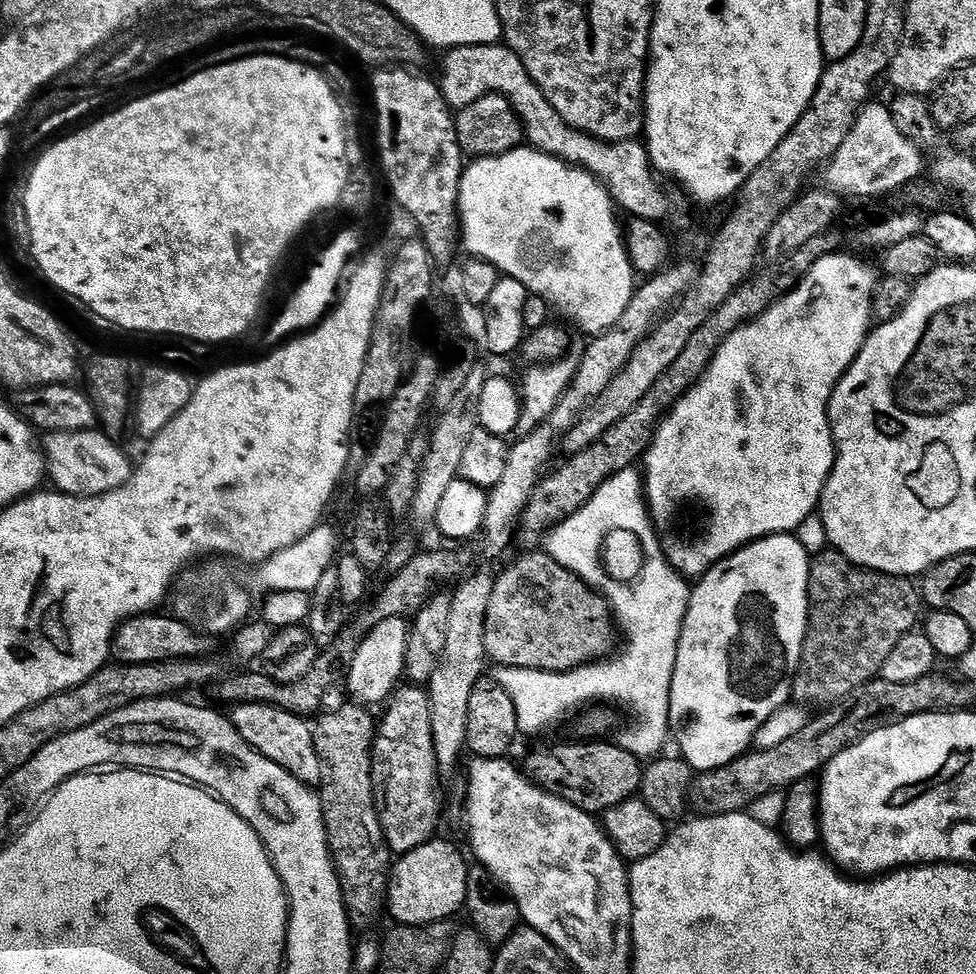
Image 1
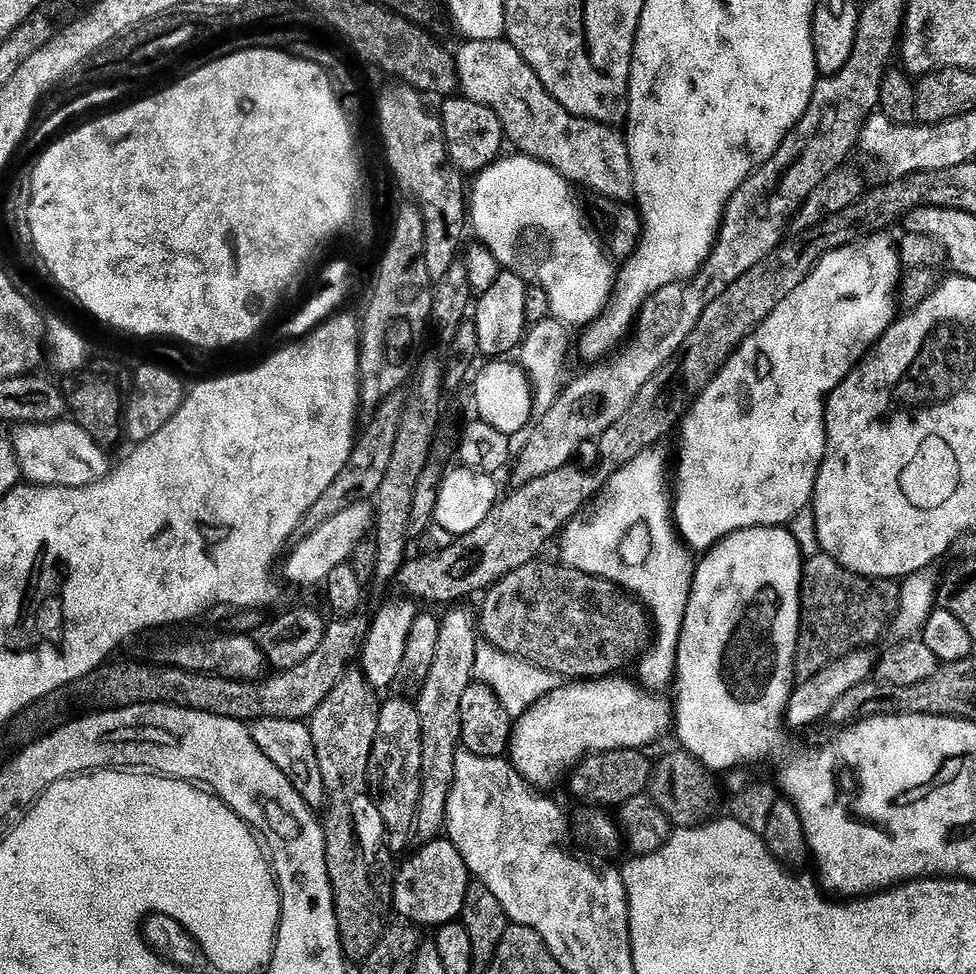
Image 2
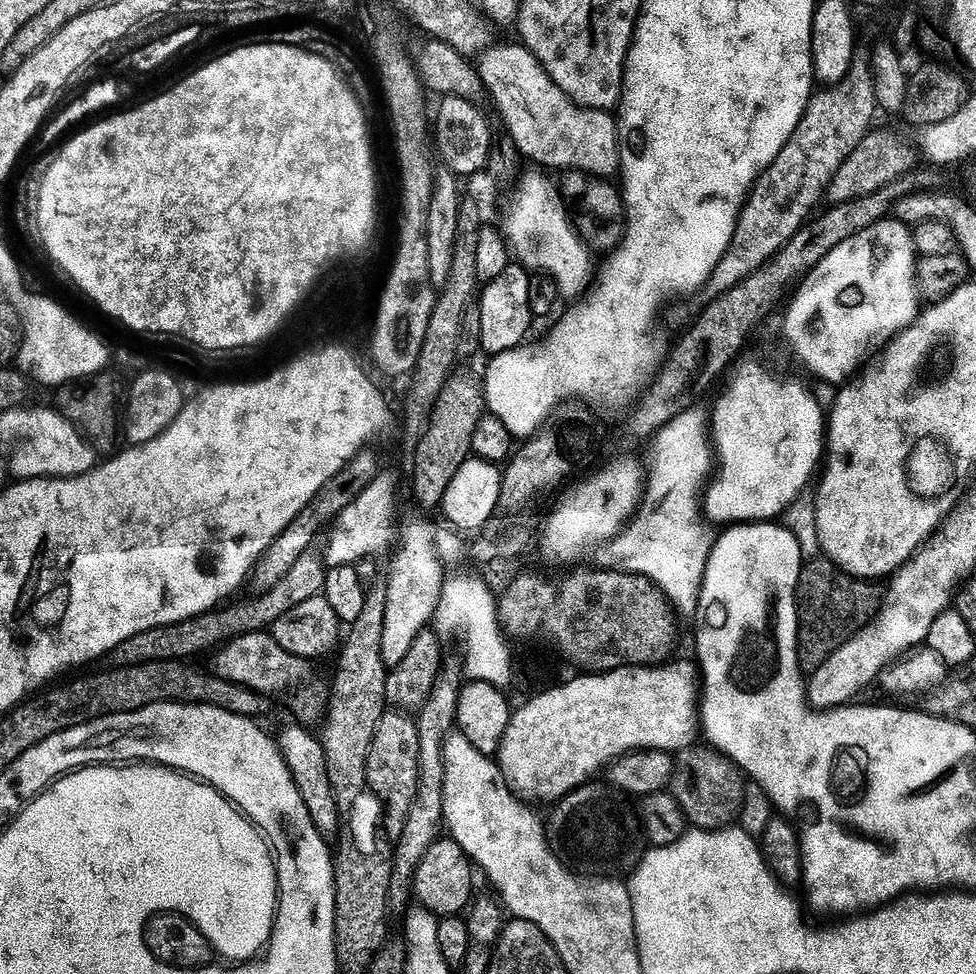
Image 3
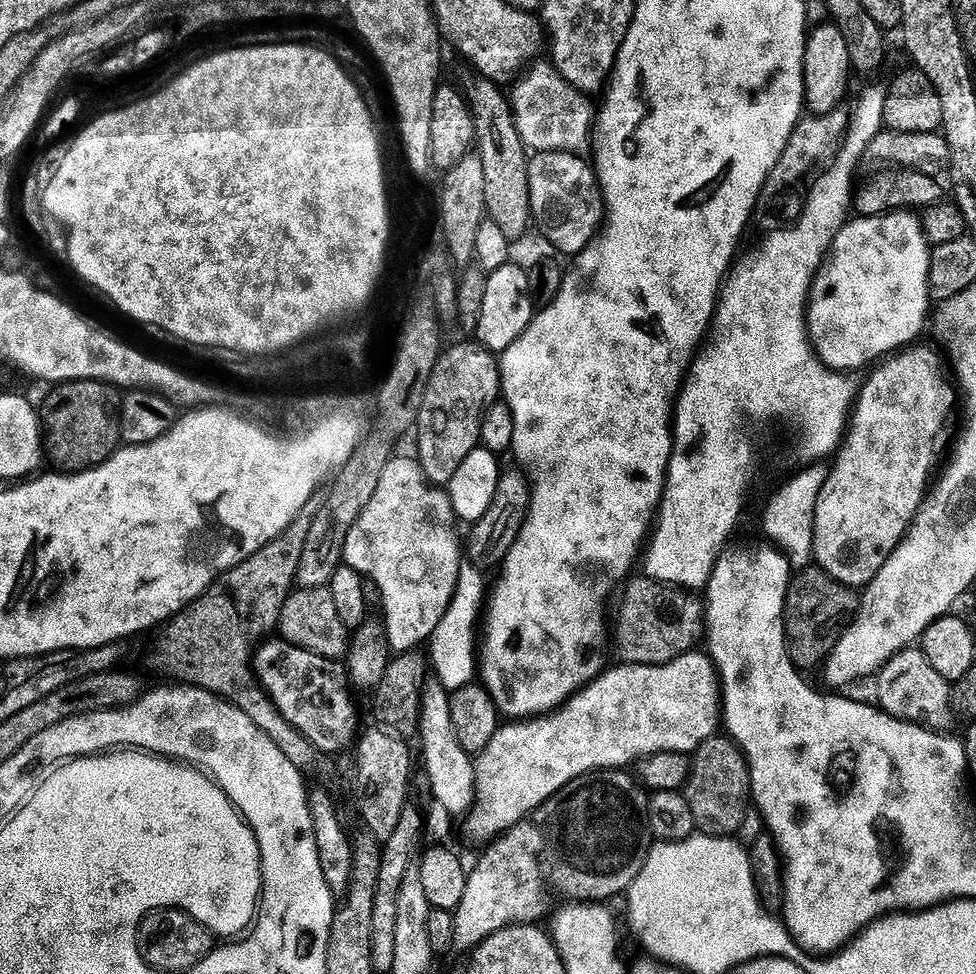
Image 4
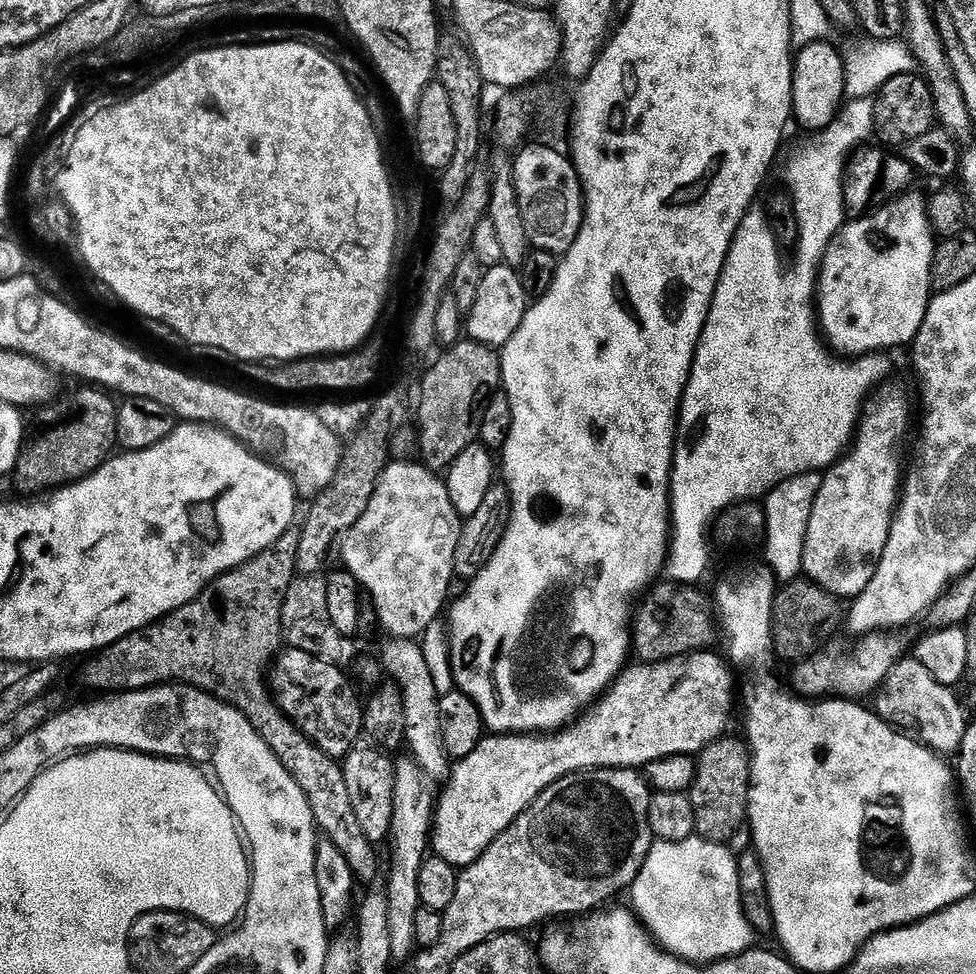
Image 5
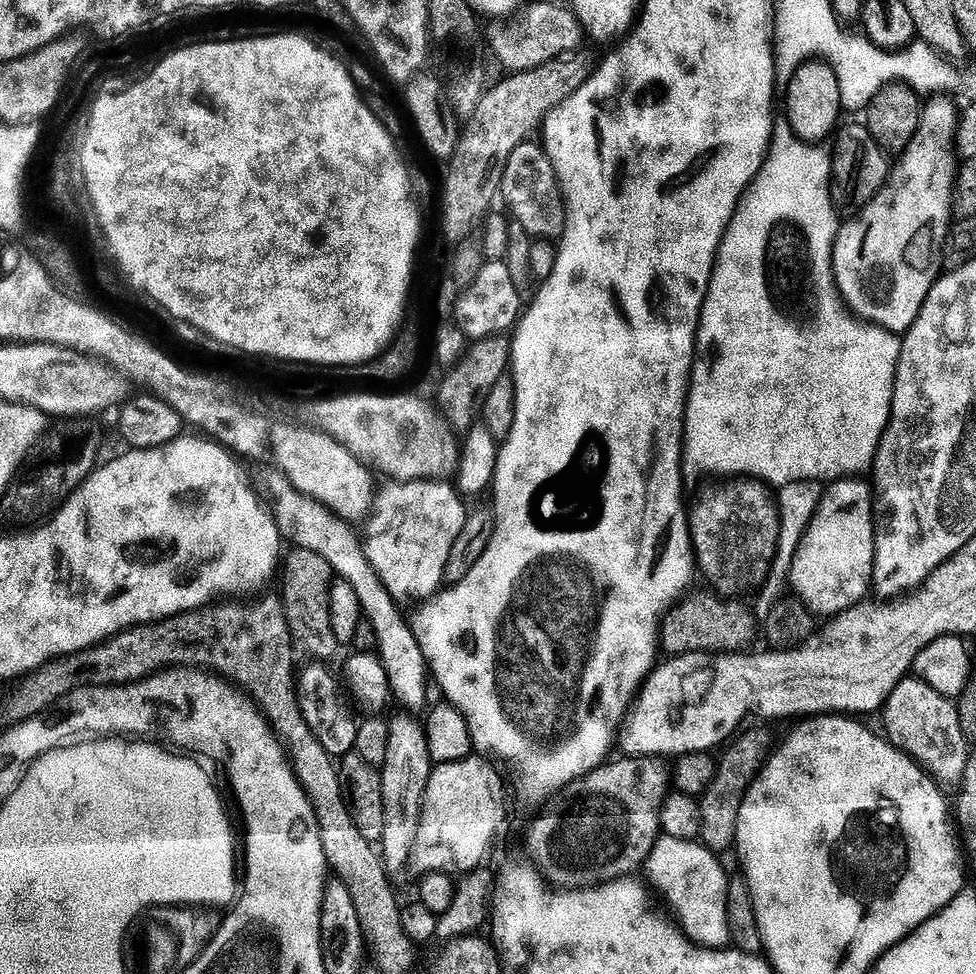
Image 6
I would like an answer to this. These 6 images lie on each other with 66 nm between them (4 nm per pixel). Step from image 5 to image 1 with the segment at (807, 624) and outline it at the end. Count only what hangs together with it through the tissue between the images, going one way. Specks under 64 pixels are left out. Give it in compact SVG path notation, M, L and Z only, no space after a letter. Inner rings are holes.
M835 550L817 555L811 566L808 633L794 676L794 696L797 701L809 705L831 706L852 693L851 683L840 683L850 679L855 672L856 684L865 684L867 680L879 677L882 662L890 658L890 650L894 650L907 632L917 627L921 619L922 597L919 587L909 577L859 568Z

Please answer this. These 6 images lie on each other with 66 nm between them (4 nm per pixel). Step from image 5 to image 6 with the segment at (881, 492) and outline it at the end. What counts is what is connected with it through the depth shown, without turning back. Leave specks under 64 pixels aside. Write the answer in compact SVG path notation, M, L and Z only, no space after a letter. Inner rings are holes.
M845 478L831 481L825 487L824 497L814 514L814 518L808 527L808 533L804 535L804 541L800 544L800 551L796 553L794 569L796 577L792 584L797 588L799 595L809 605L821 608L824 612L839 614L855 604L861 603L864 596L874 584L876 571L876 554L878 551L878 536L876 540L876 504L872 501L872 488L864 478Z

